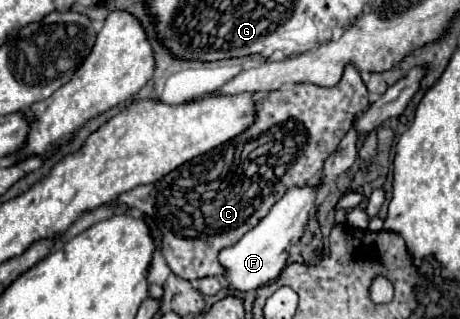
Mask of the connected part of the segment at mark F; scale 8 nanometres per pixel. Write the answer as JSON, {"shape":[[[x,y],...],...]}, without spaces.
{"shape":[[[307,185],[303,189],[291,189],[291,193],[285,193],[271,207],[267,217],[263,217],[263,221],[257,227],[245,233],[241,241],[219,251],[219,263],[225,269],[225,279],[229,283],[227,287],[231,291],[239,291],[239,293],[253,291],[277,279],[277,275],[287,263],[291,245],[297,243],[305,233],[309,211],[315,205],[315,195],[317,195],[317,185]]]}

